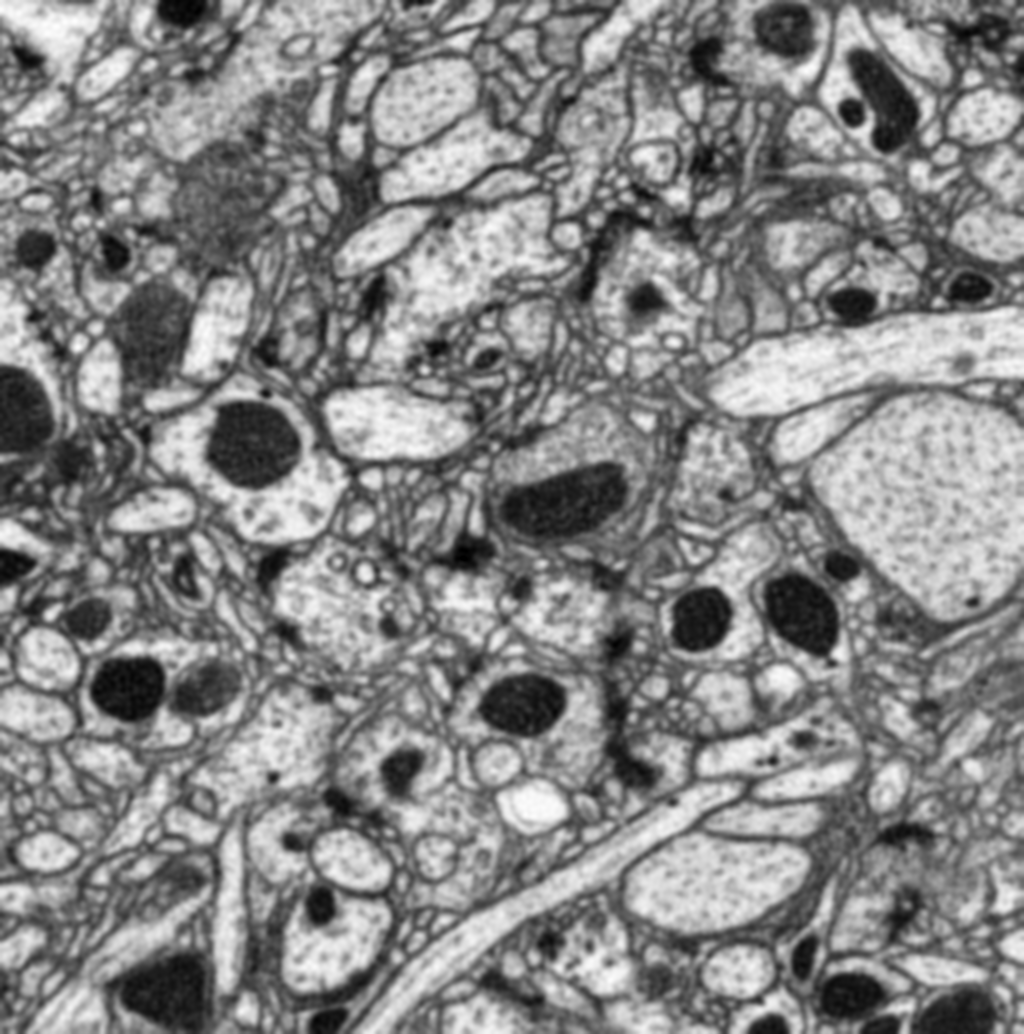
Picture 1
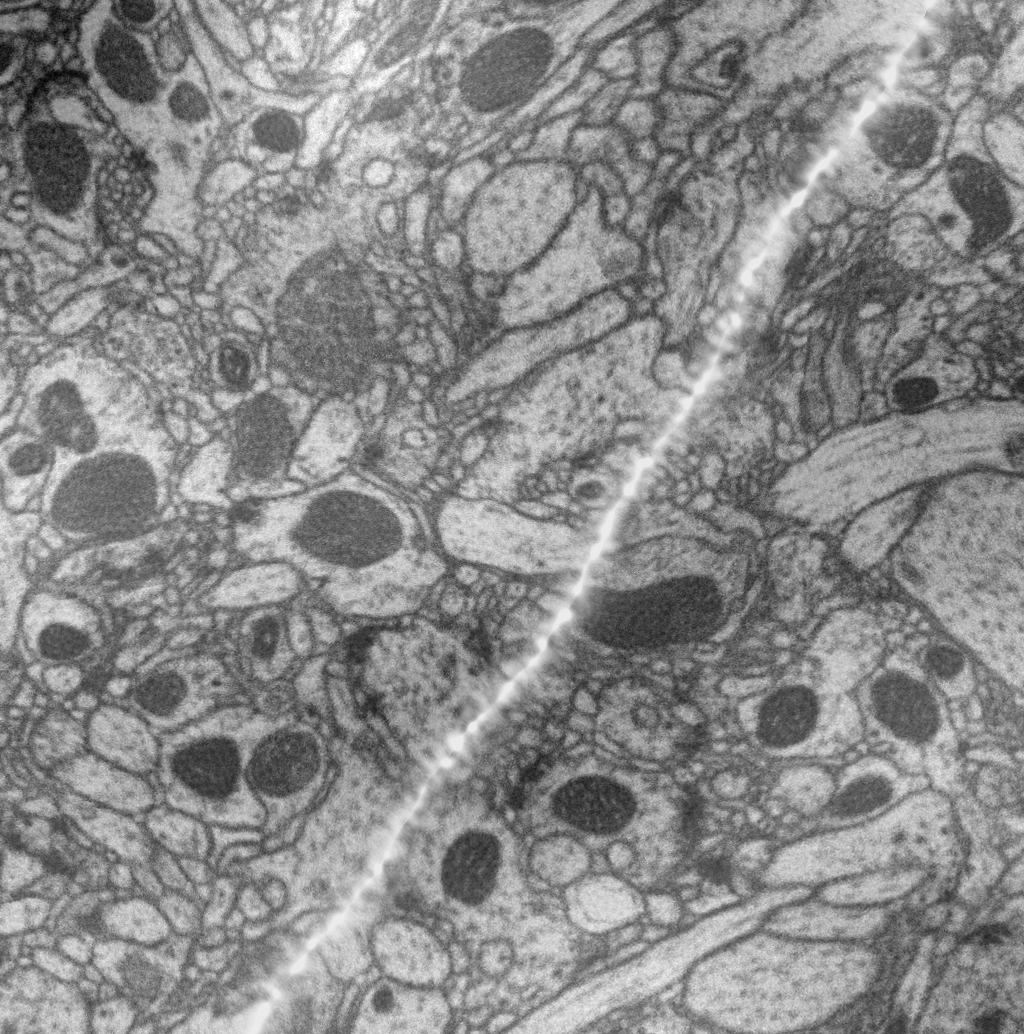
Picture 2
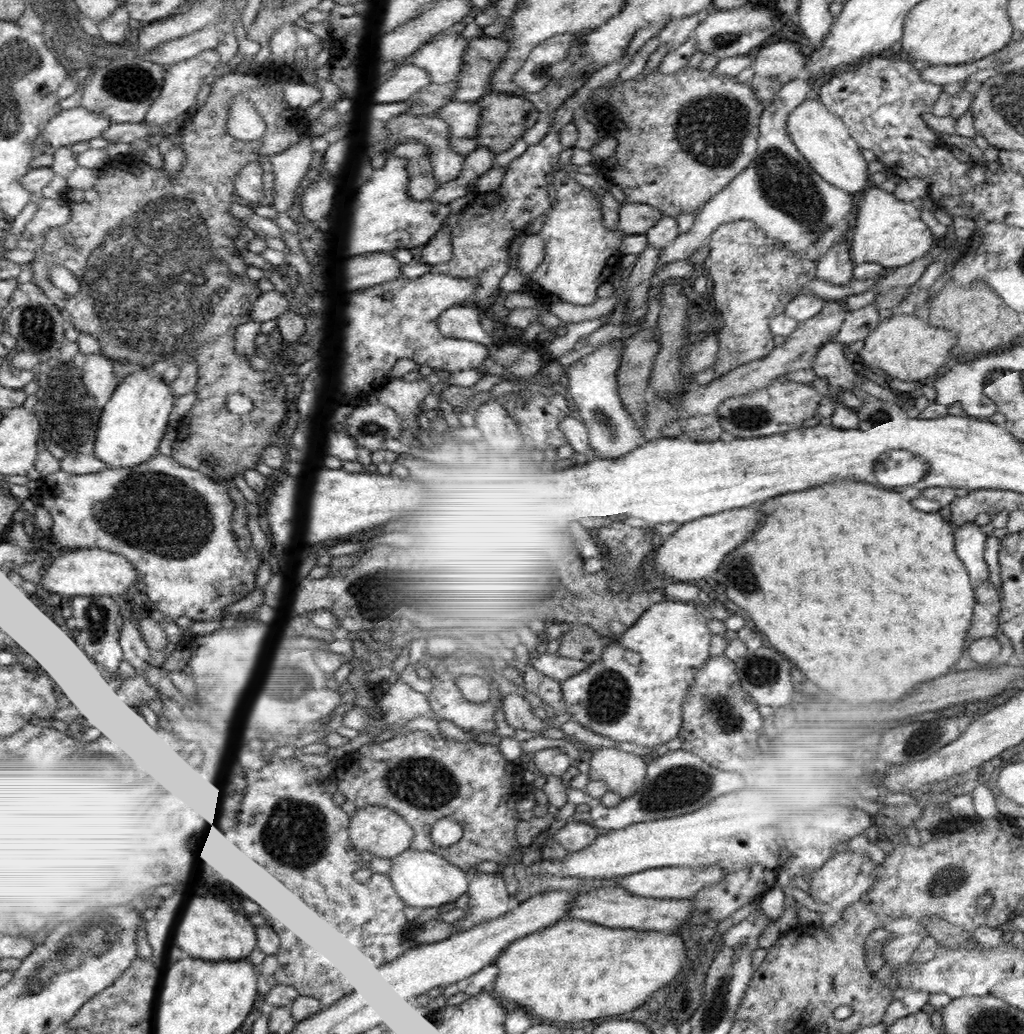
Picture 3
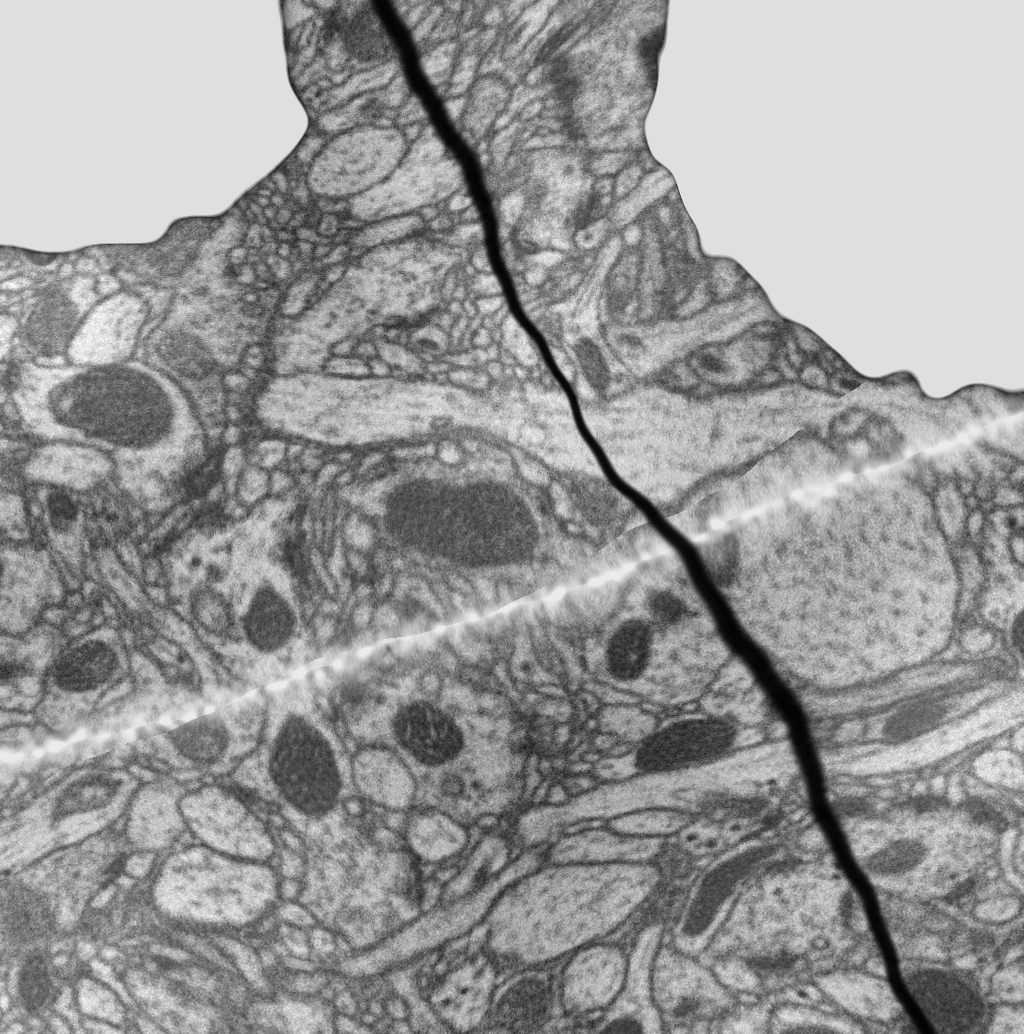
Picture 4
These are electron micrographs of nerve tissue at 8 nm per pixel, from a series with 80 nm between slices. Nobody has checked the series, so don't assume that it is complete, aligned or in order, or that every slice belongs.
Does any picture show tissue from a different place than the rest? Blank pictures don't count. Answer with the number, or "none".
none

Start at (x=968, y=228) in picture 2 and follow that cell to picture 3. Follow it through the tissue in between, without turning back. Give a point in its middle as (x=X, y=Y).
(x=779, y=191)

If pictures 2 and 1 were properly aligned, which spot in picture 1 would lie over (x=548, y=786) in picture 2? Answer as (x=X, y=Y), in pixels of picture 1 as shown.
(x=476, y=692)

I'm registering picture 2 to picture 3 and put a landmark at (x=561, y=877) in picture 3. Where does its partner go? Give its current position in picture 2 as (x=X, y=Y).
(x=740, y=894)

